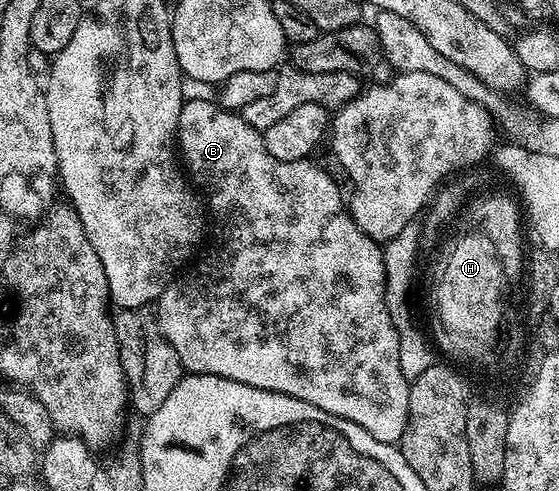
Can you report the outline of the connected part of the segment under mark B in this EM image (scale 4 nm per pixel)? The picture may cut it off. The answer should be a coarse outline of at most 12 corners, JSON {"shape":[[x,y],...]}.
{"shape":[[188,99],[219,247],[159,328],[184,372],[398,444],[383,247],[334,177]]}

